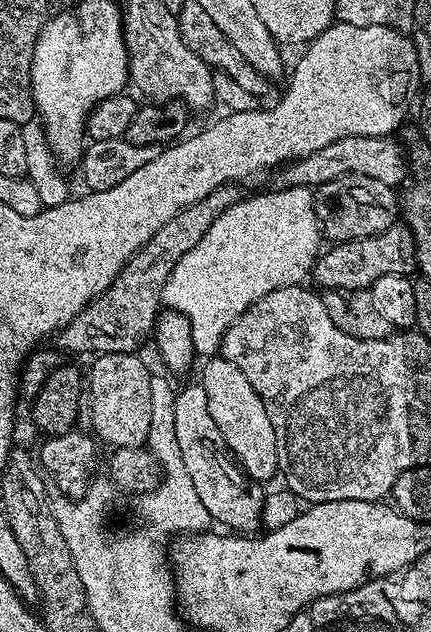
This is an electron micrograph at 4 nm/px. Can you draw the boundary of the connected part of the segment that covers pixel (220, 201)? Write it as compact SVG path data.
M225 184L217 188L212 194L208 194L206 200L196 202L176 218L164 222L160 230L150 241L132 257L120 270L120 274L95 300L91 300L72 322L68 322L65 328L57 333L57 347L63 353L69 352L132 352L137 353L142 343L151 339L154 326L158 323L160 309L163 307L162 291L180 258L208 234L208 226L224 210L243 199L243 189L236 184Z

